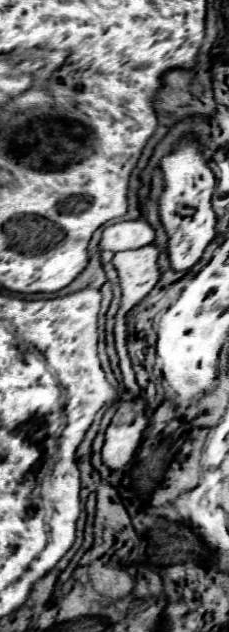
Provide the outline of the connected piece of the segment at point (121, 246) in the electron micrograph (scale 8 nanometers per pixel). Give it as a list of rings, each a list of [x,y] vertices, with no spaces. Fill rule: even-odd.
[[[123,220],[107,226],[101,234],[99,250],[133,250],[145,244],[151,244],[155,238],[155,230],[145,220]]]

